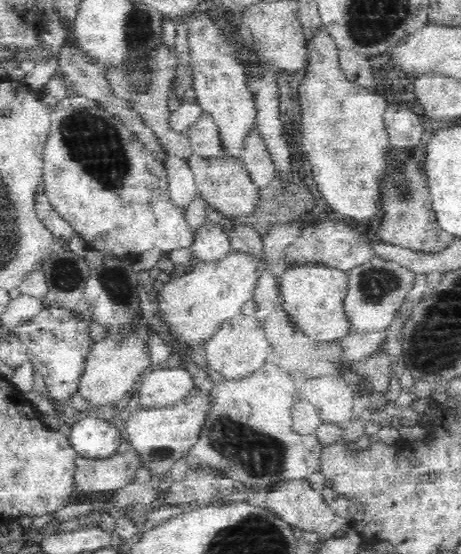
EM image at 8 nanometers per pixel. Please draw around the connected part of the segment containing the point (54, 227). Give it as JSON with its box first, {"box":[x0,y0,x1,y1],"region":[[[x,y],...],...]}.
{"box":[33,182,73,241],"region":[[[40,182],[35,188],[33,199],[36,200],[35,211],[38,218],[43,222],[43,225],[54,235],[55,238],[62,238],[66,241],[72,236],[73,226],[66,222],[66,219],[50,204],[48,195],[44,190],[44,185]]]}

